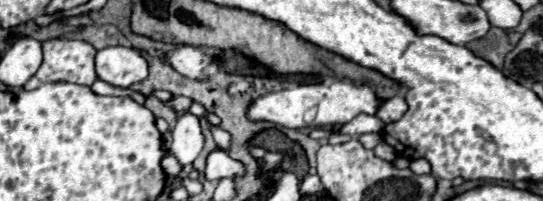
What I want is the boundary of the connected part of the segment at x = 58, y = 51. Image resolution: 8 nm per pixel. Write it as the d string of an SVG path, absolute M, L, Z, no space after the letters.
M50 39L42 43L44 49L44 61L36 75L24 85L24 89L36 89L42 83L52 81L68 81L78 85L92 85L96 81L95 55L97 50L86 41L70 41L66 45L66 39Z

